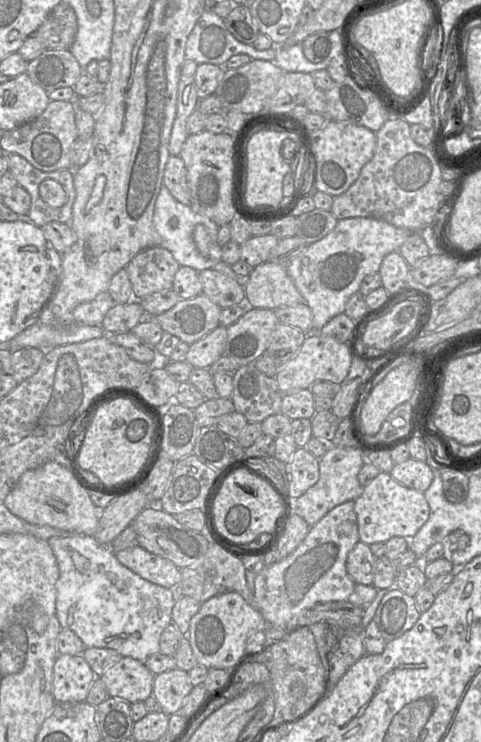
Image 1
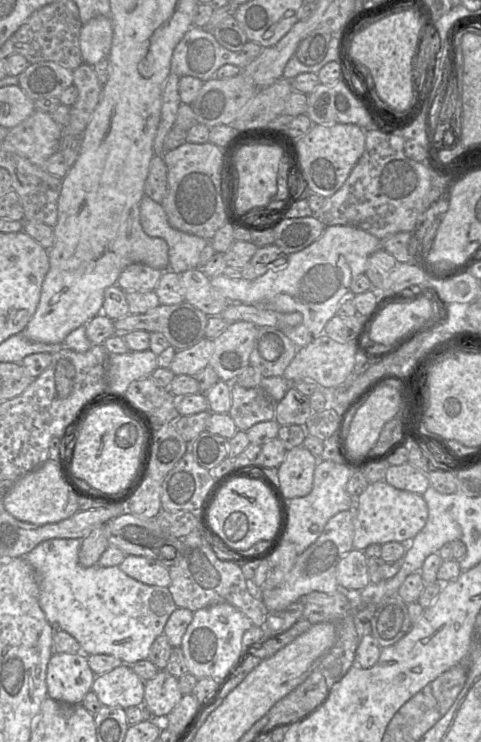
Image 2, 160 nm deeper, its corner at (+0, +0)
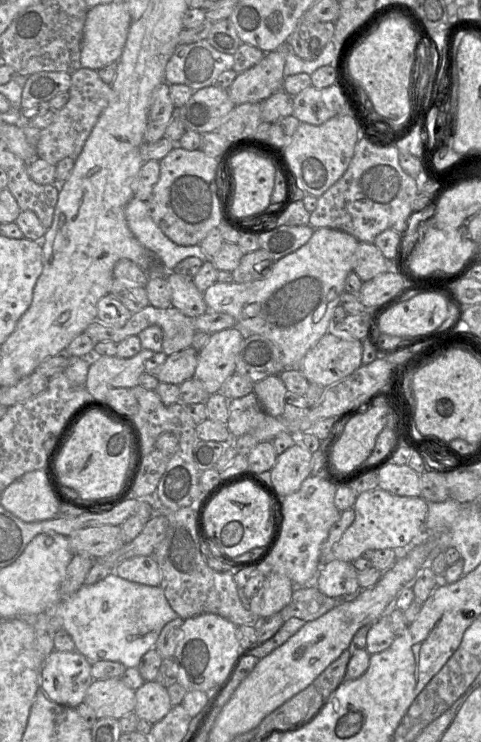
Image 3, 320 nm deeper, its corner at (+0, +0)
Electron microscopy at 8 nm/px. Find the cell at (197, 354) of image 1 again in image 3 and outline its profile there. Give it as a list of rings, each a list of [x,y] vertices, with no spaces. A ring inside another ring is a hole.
[[[192,346],[168,355],[156,374],[159,382],[181,384],[194,376],[198,362],[198,351]]]

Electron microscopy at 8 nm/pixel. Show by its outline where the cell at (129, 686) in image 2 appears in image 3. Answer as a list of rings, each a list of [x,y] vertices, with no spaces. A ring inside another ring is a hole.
[[[121,677],[93,679],[83,702],[94,710],[97,719],[105,717],[120,719],[134,711],[136,693],[122,681]]]

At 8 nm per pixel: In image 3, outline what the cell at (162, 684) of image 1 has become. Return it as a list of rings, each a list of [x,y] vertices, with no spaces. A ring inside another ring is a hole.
[[[156,680],[144,682],[135,693],[134,712],[139,719],[152,724],[163,719],[172,707],[168,689]]]

